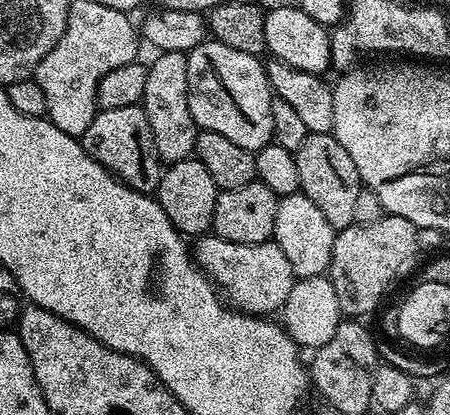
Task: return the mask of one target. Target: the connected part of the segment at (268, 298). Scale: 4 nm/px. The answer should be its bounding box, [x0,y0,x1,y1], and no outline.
[193,236,296,316]

